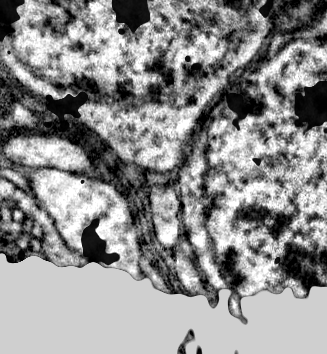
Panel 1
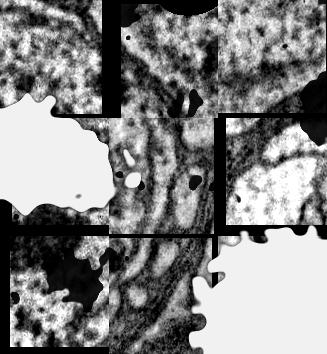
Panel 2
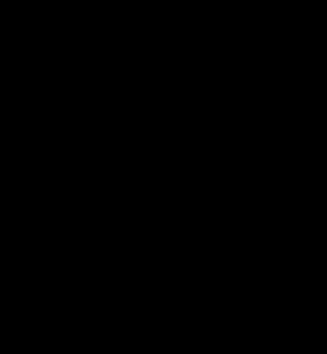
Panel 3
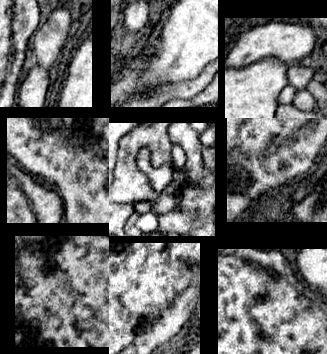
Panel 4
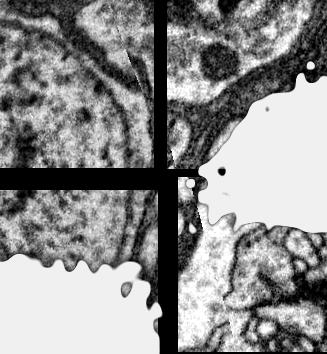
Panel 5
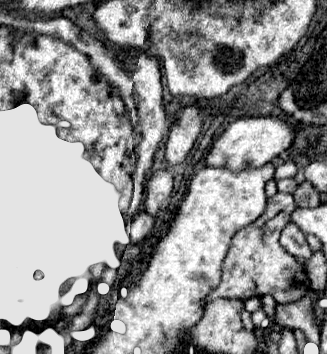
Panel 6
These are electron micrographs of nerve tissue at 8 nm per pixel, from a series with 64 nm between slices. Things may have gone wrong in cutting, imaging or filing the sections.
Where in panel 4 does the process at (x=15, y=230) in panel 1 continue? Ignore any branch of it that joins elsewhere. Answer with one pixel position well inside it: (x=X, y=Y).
(x=304, y=101)

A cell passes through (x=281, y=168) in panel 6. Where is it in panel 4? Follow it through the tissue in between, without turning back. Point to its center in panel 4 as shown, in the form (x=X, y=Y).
(x=299, y=77)

